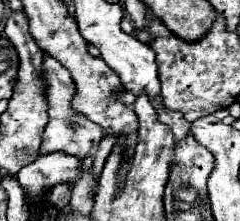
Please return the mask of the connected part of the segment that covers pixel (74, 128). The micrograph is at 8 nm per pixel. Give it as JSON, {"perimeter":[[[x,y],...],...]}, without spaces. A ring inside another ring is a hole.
{"perimeter":[[[45,53],[41,79],[43,79],[43,85],[45,85],[45,99],[47,99],[47,105],[49,105],[49,109],[47,109],[49,123],[47,123],[45,133],[43,133],[41,153],[63,151],[63,153],[75,155],[79,159],[87,157],[91,147],[101,141],[103,131],[95,123],[83,119],[83,115],[75,115],[75,111],[71,109],[71,97],[75,95],[75,85],[73,85],[73,79],[71,79],[69,71],[57,59],[51,59],[51,55]]]}

